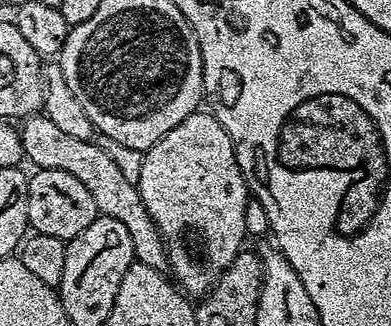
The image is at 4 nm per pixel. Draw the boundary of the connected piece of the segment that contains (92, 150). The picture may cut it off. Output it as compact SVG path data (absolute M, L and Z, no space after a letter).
M43 114L27 117L20 128L20 137L24 147L24 158L33 169L49 168L50 170L66 170L66 174L74 174L86 190L90 190L90 198L94 198L94 206L101 216L118 218L122 226L130 234L130 242L134 242L136 260L146 266L154 266L161 270L168 268L168 250L164 247L164 239L158 226L150 218L146 206L140 197L140 189L132 184L118 170L114 158L106 154L92 140L74 138L66 134L50 118Z

